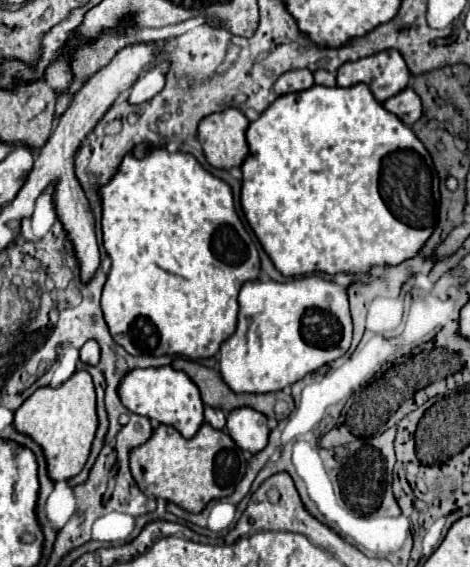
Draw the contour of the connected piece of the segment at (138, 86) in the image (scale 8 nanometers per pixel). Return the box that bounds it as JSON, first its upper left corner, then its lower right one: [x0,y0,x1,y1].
[129,62,169,104]

